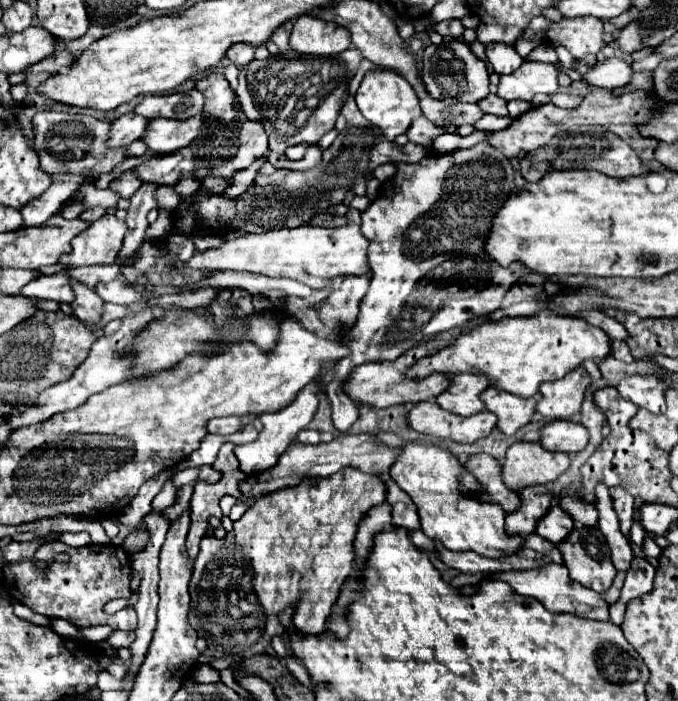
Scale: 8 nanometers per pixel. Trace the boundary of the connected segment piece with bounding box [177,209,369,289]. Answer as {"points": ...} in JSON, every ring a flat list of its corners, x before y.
{"points":[[357,209,347,211,347,223,341,227,297,227,297,229,277,229,277,231,267,231,261,235,241,235,237,239,227,239,221,247,217,249,207,249,207,251,195,251,195,255,185,261,177,263,181,267,191,267,199,271,251,271,251,273,261,273,269,277,283,277,283,279,295,279,301,281,313,289,329,285,335,277,345,277,345,275,365,275,369,265,367,265,367,247,369,241,365,235,359,231,361,223,361,213]]}

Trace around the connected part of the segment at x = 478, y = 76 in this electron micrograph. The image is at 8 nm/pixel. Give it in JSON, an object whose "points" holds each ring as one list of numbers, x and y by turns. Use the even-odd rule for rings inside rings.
{"points":[[443,41,441,45,429,45,423,51,421,61,421,81,431,97,437,101,445,101,449,105,455,103,479,103,489,95,489,73,485,61,473,55,467,43,461,41]]}

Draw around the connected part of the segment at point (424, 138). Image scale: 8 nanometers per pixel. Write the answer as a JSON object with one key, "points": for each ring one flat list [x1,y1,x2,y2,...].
{"points":[[419,117,417,121,413,121,413,125,407,131,409,141,413,143,421,143,421,145,431,145,431,121,427,117]]}

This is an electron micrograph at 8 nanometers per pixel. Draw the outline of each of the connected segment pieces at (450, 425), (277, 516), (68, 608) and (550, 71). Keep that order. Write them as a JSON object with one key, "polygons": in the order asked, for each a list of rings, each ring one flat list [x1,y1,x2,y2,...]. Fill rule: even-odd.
{"polygons":[[[433,401,413,405,407,419,409,425,419,433,429,433,433,437,451,439,457,443,475,443,477,439,487,437,497,425,497,417,489,411,461,417,457,413,441,409]],[[341,469,337,473,333,473,333,477,305,477,305,481,301,481,299,485,295,487,285,487,285,489,279,489,279,491,273,491,269,495,263,495,259,497,245,513,239,521,233,523,233,531,229,531,223,539,217,539,215,535,207,535,203,541,201,541,201,551,193,563,193,575,191,575,191,581,189,581,189,593,191,593,191,611,189,611,189,623,191,627,197,631,199,637,203,637,207,641,207,645,215,651,227,651,227,653,233,653,233,655,239,655,239,657,253,657,253,655,259,655,259,653,265,653,269,643,271,643,271,637,275,635,283,635,285,633,285,627,279,623,279,613,289,607,289,605,297,605,301,601,301,607,305,605,309,611,297,611,295,617,293,617,293,623,299,627,301,633,309,633,309,635,319,635,321,631,325,631,325,623,327,623,327,617,331,615,331,609,341,593,341,587,343,583,351,577,353,573,353,561,355,561,355,551,353,551,353,541,355,541,355,535,357,535,357,529,359,529,359,523,363,521,365,513,383,503,385,501,385,493,387,493,387,487,385,487,385,481,379,479,379,477,373,477,369,473,361,473,359,469]],[[53,541,37,549,35,561,21,561,21,563,7,563,3,567,3,581,11,597,23,605,27,605,31,611,65,619,77,627,95,627,95,625,111,625,119,631,133,631,137,625,137,613,133,607,125,607,117,611,115,615,107,615,103,611,103,605,111,599,129,599,131,589,131,573,125,573,129,561,129,555,123,551,123,547,113,545,87,545,81,549,69,549,67,545],[57,553,69,553,69,563,57,563,53,557],[35,561,49,563,45,571,39,571,35,567]],[[523,61,517,73,501,77,497,95,505,101,513,101,513,99,531,101,531,97,537,93,553,95,557,89,559,89,557,69,553,65]]]}

